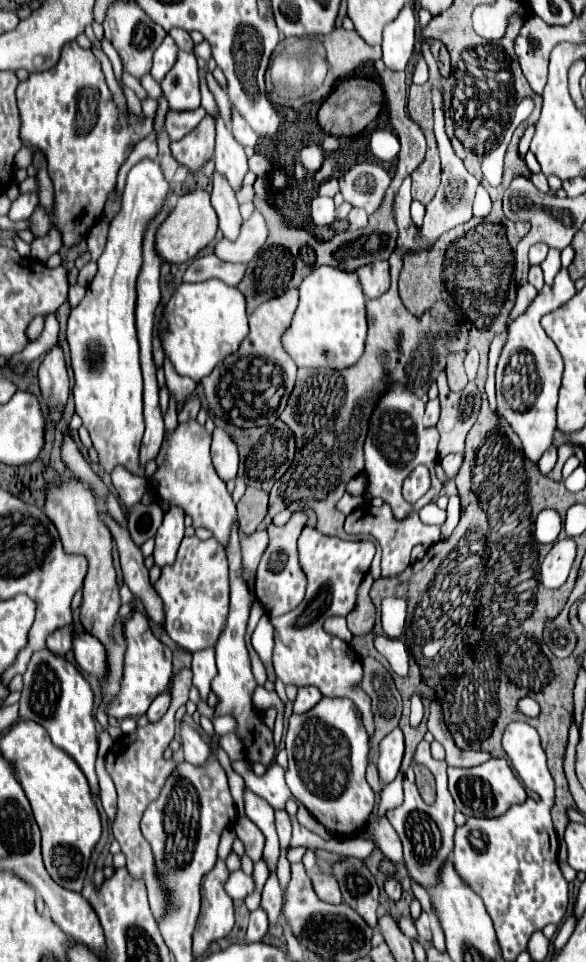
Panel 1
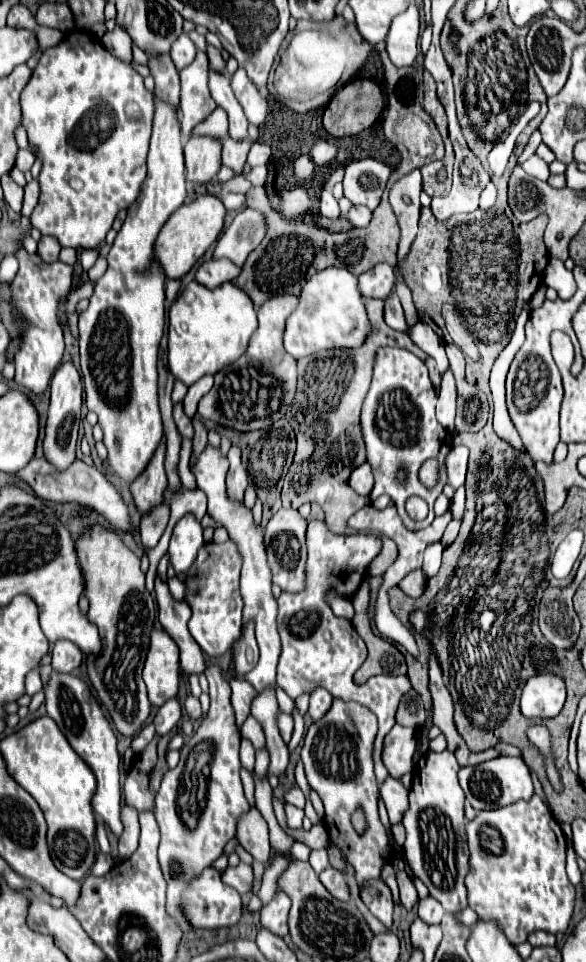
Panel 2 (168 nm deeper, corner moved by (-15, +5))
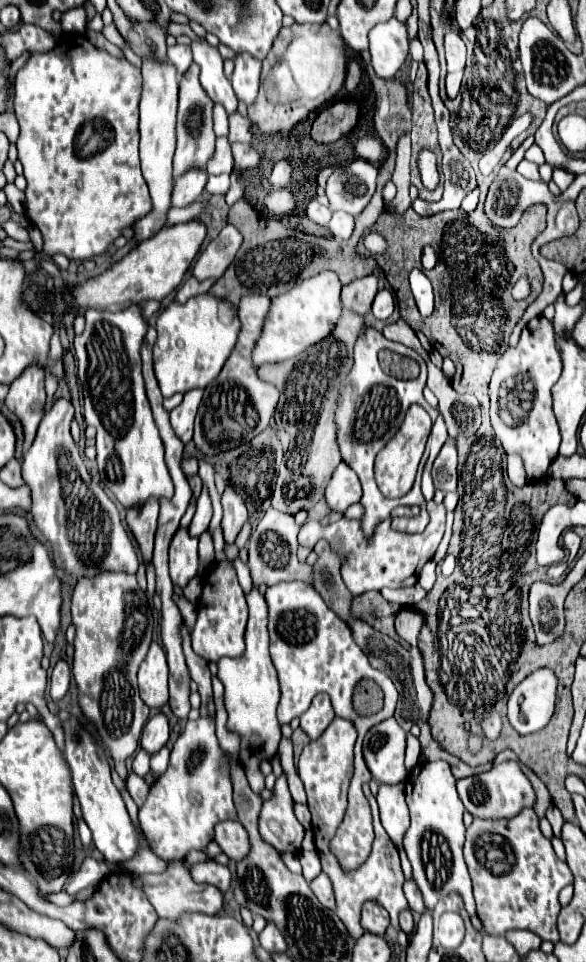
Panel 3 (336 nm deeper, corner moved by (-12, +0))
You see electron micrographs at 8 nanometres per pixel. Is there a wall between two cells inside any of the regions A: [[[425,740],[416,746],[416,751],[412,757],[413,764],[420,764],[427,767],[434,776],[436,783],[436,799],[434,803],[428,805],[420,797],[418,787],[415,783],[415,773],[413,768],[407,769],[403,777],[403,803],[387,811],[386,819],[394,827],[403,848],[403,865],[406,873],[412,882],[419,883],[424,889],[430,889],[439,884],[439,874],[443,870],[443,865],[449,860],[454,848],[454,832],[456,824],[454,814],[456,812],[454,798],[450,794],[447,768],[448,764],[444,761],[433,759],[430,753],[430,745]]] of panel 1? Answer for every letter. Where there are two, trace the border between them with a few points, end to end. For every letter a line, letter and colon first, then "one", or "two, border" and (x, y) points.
A: one

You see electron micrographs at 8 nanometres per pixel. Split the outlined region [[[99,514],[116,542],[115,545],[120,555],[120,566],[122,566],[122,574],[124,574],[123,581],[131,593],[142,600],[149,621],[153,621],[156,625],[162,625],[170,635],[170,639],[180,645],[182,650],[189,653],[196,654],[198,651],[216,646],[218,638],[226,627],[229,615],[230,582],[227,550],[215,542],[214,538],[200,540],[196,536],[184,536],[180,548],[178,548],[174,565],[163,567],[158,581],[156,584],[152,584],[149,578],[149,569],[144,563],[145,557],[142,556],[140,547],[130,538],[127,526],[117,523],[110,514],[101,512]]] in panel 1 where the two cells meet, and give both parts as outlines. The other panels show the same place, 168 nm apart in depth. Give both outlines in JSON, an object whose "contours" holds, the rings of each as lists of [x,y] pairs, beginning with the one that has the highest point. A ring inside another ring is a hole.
{"contours":[[[[99,512],[100,518],[108,526],[118,549],[120,566],[124,574],[124,583],[136,598],[142,600],[149,621],[156,625],[165,625],[165,611],[162,598],[156,593],[150,582],[149,569],[145,566],[140,547],[132,541],[127,526],[117,523],[110,514]]],[[[184,536],[174,565],[163,567],[153,587],[164,603],[163,629],[174,643],[192,654],[216,646],[229,615],[229,564],[225,548],[214,538],[200,540]]]]}

